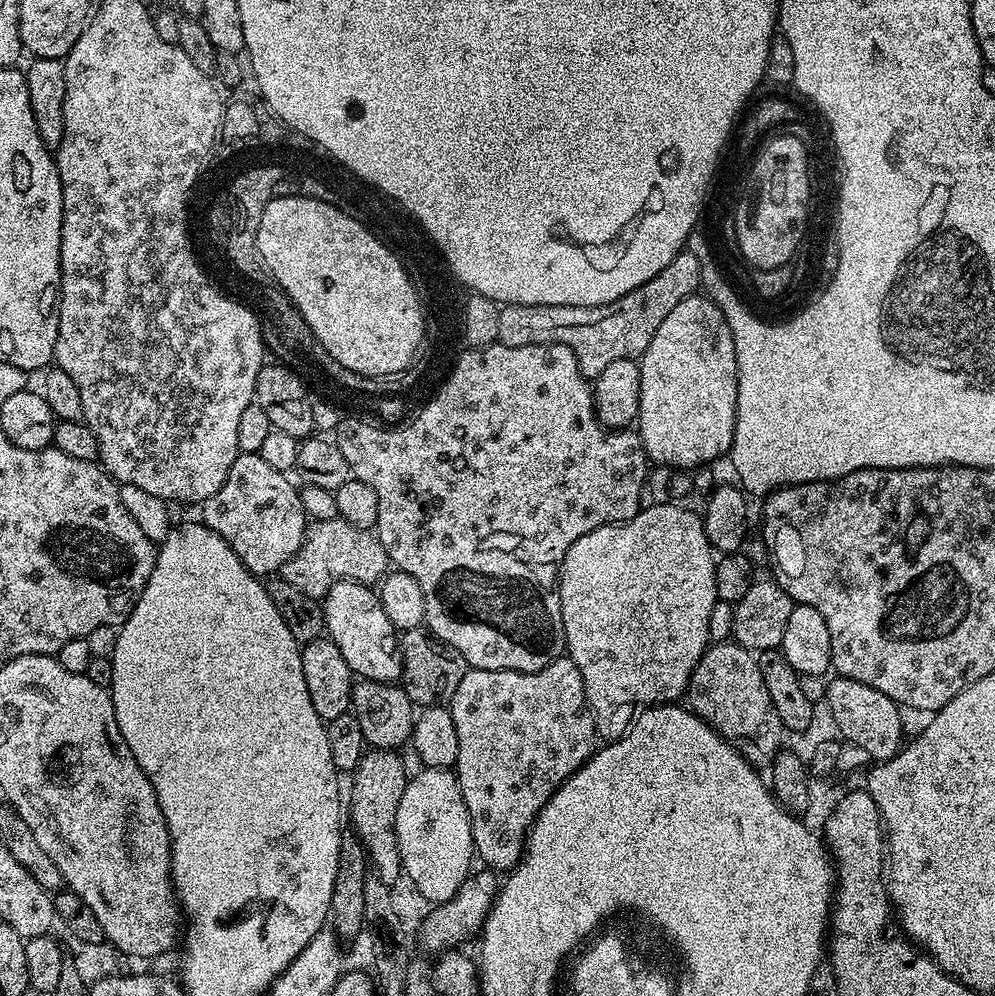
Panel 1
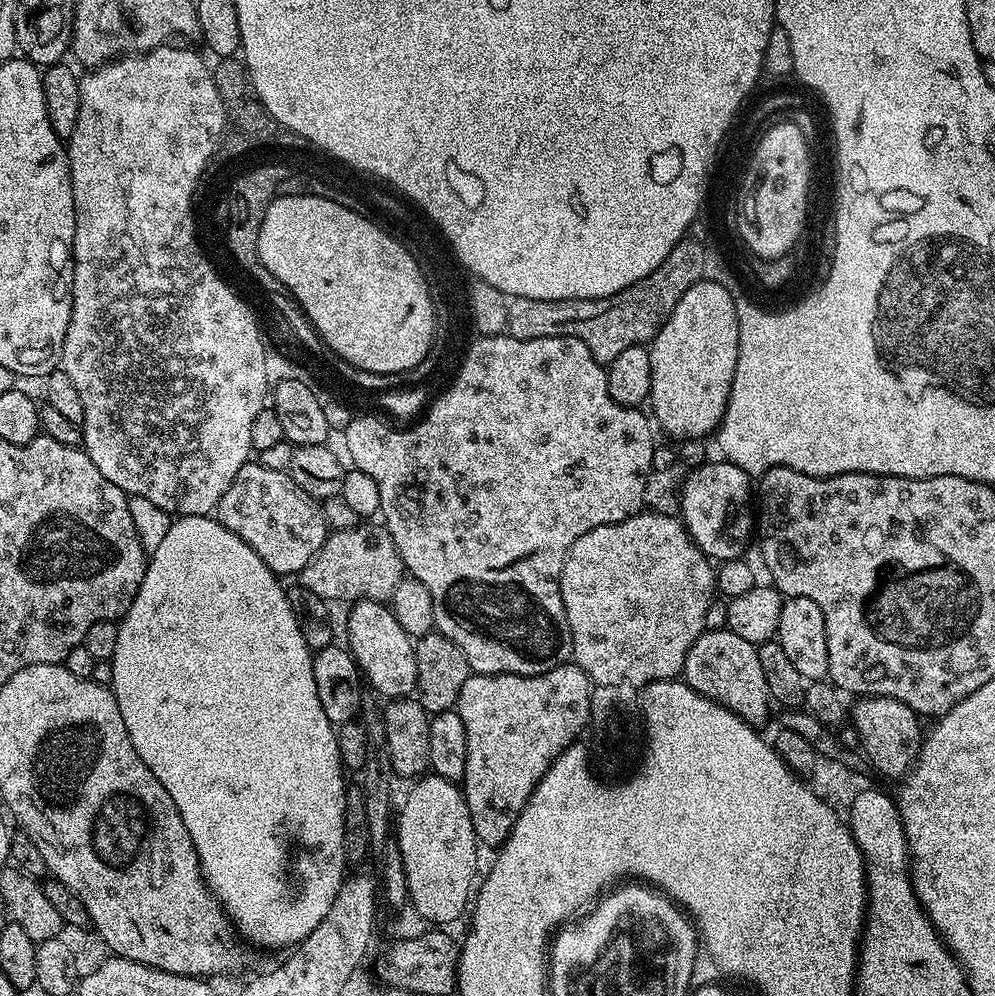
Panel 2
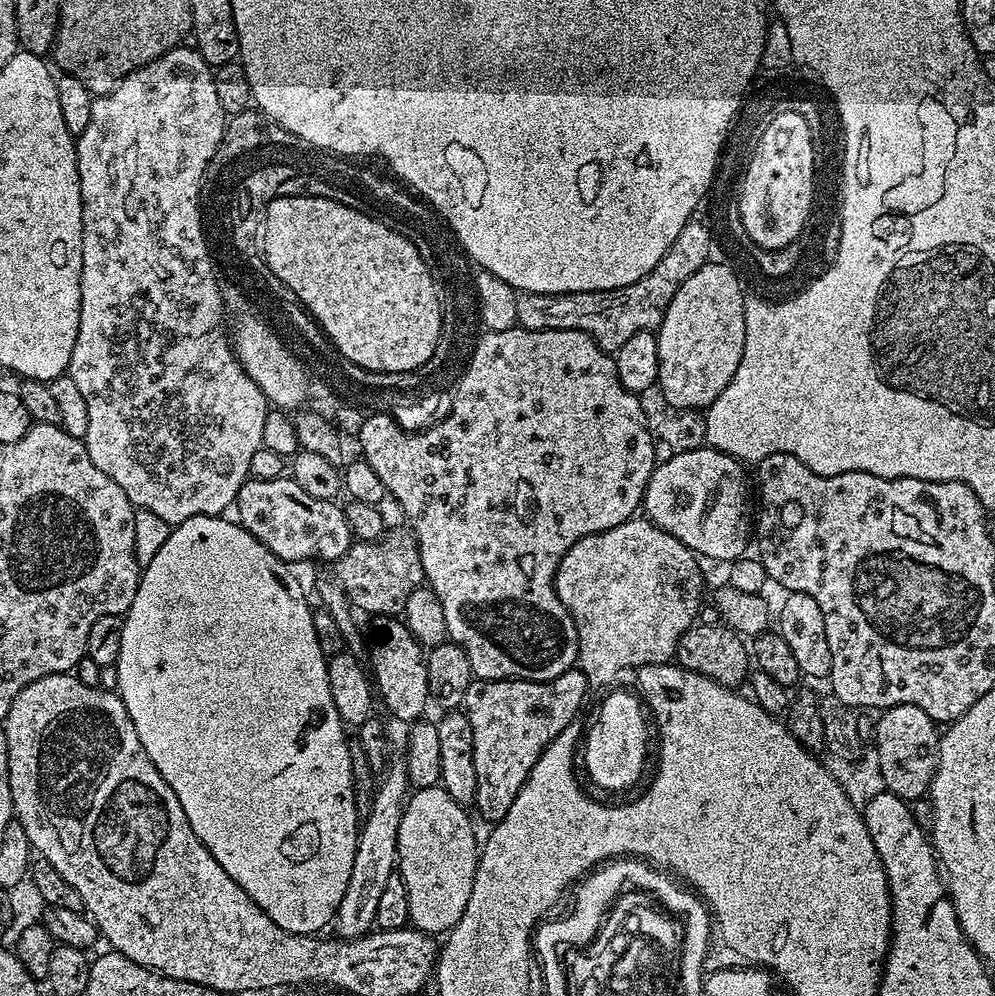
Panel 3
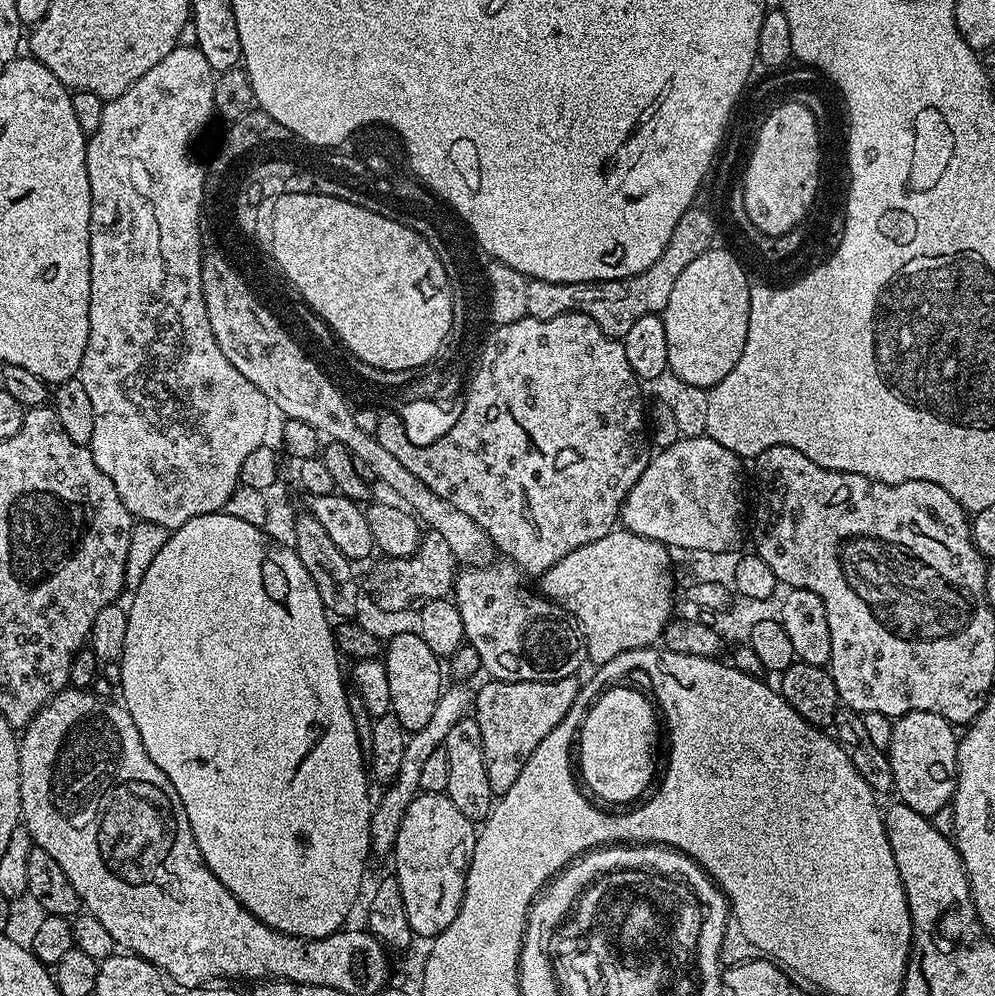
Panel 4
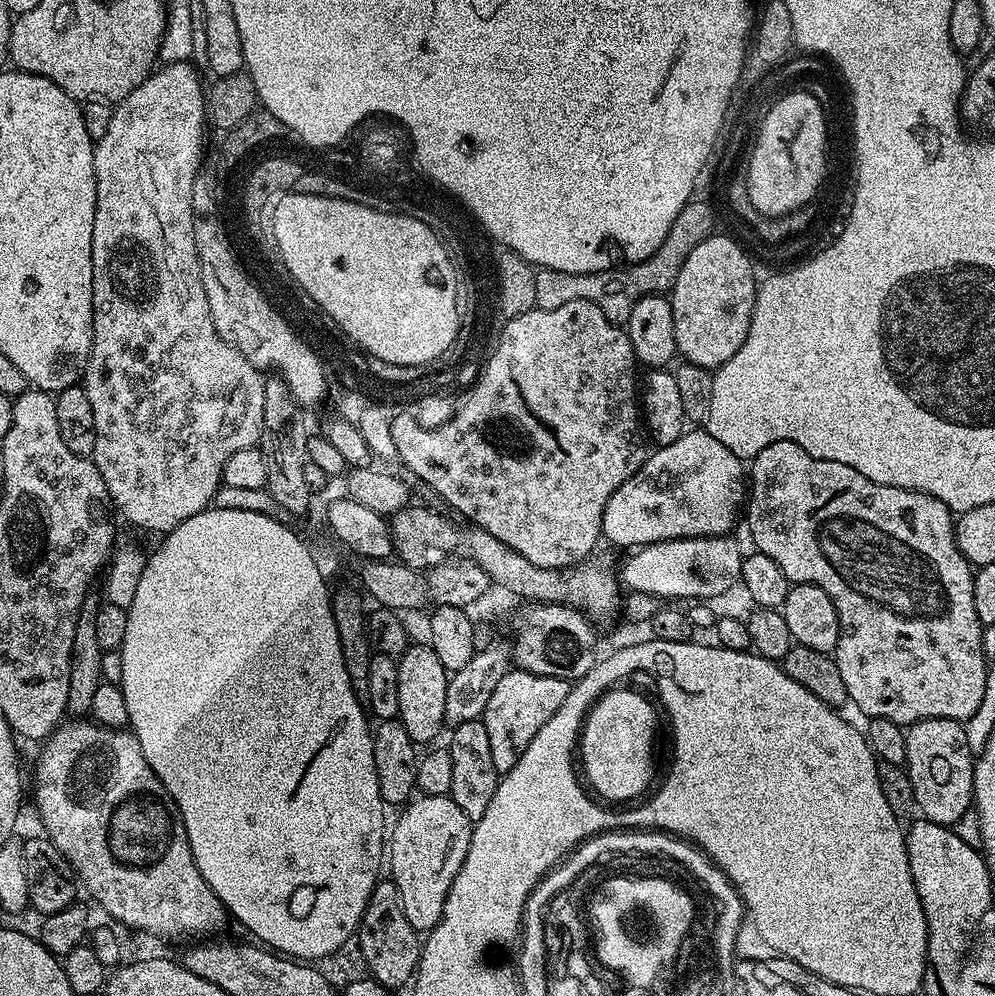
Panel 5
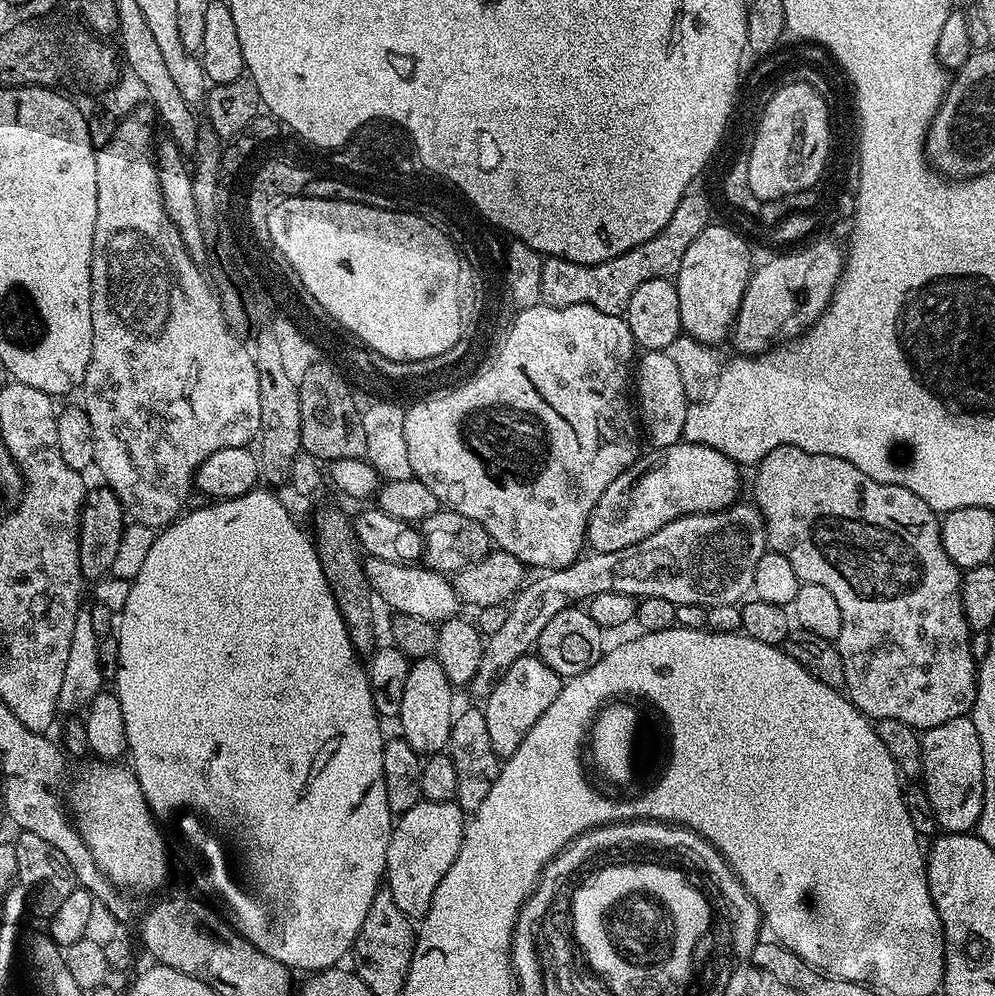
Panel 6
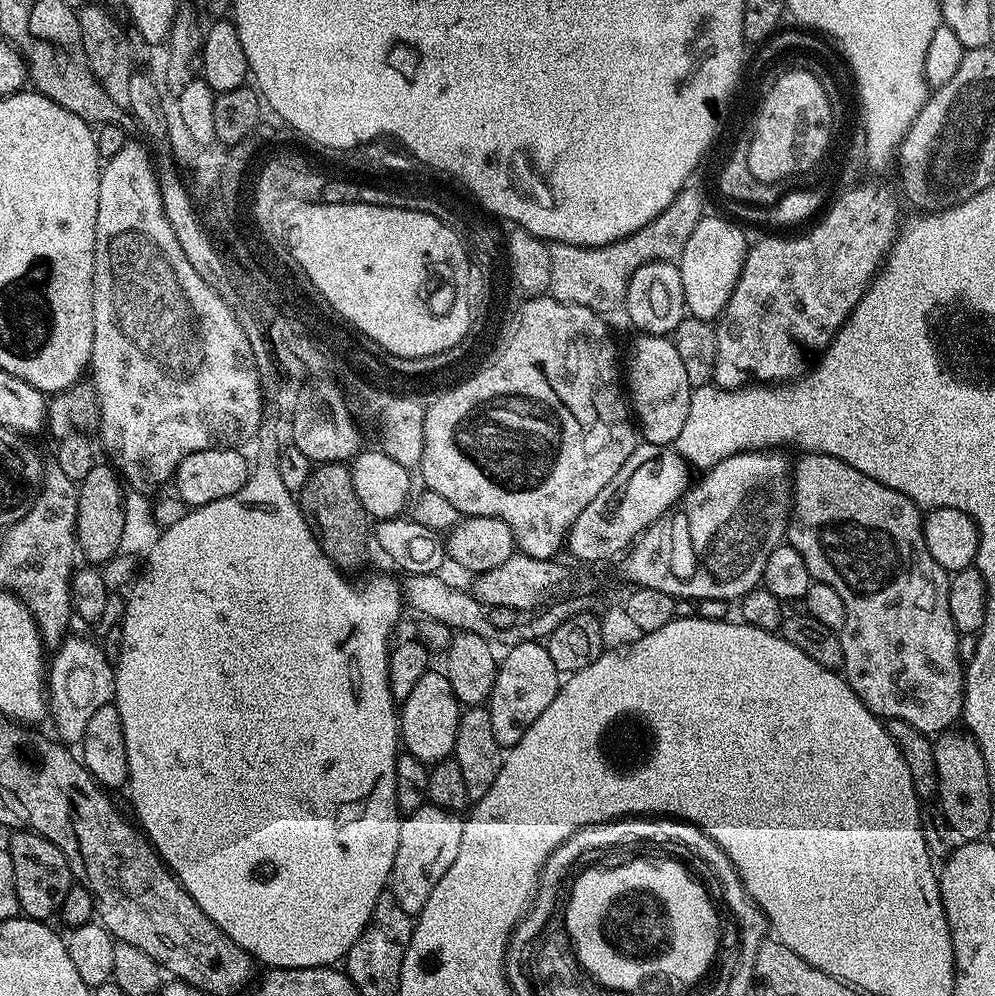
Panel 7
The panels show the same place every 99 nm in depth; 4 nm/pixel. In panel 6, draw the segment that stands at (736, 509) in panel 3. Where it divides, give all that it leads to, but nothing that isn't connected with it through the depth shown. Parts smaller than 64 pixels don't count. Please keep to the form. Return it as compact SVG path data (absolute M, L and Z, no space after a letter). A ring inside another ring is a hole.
M681 442L665 448L652 448L636 457L634 463L610 486L606 486L606 494L598 498L598 506L592 511L588 523L587 547L594 552L613 552L626 550L626 546L634 546L642 542L642 538L650 538L654 530L662 530L679 516L693 516L696 512L721 512L737 503L740 492L741 469L726 454L714 450L710 446Z

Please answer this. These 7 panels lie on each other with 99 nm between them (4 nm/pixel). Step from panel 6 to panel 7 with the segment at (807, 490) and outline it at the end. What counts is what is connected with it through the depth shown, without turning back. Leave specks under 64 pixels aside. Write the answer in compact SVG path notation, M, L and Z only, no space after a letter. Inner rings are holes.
M810 452L801 455L800 461L794 464L794 503L792 505L792 518L788 521L787 543L802 554L806 562L806 570L810 570L813 581L817 584L825 584L832 587L838 593L838 598L846 606L846 622L838 633L842 642L842 654L844 655L844 667L842 675L848 685L858 694L858 698L875 716L885 721L901 719L908 722L910 726L927 734L943 734L953 727L952 724L961 719L964 710L964 673L965 665L959 658L960 633L954 626L954 618L950 618L950 598L948 597L948 582L950 574L926 550L924 541L924 521L922 509L915 504L909 496L902 494L893 488L882 486L882 482L874 482L874 478L866 478L862 470L854 470L854 466L846 466L833 456L827 456L821 452Z

